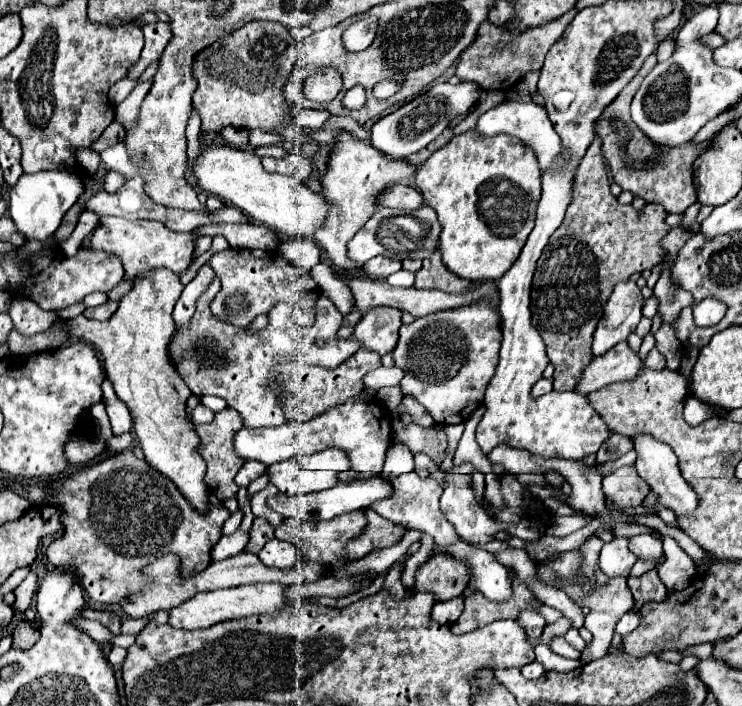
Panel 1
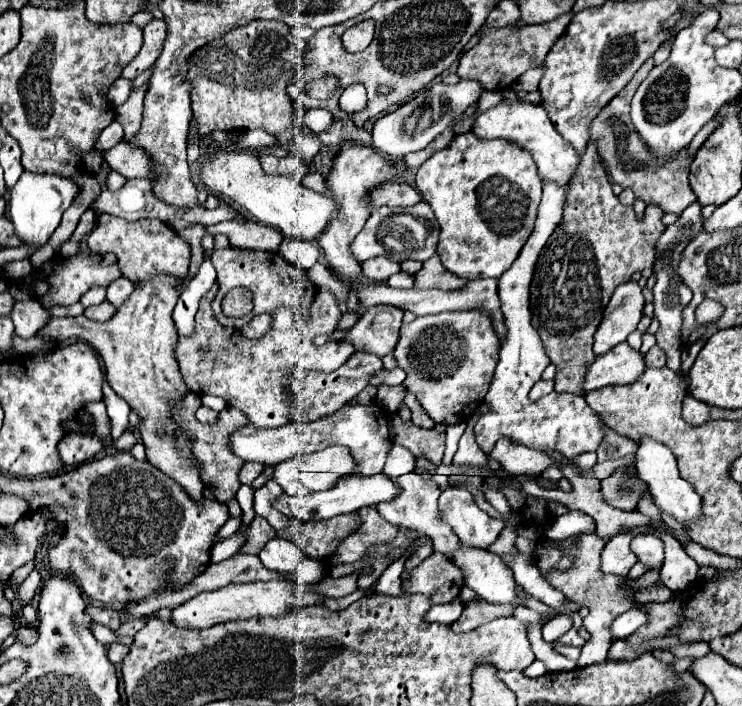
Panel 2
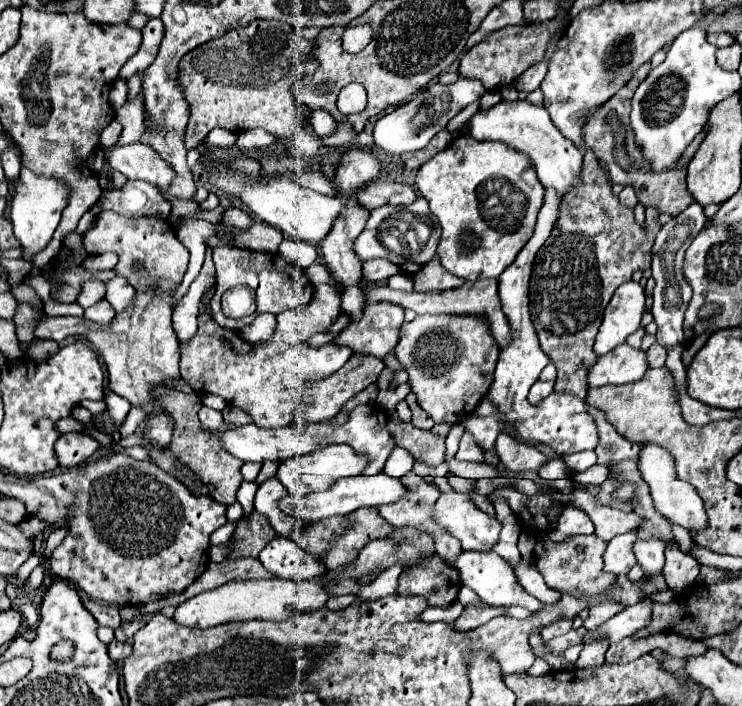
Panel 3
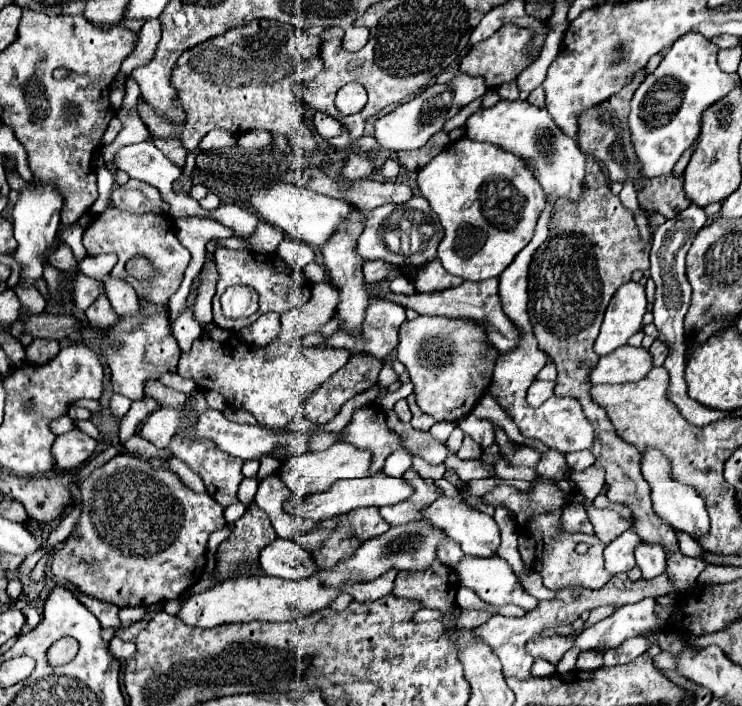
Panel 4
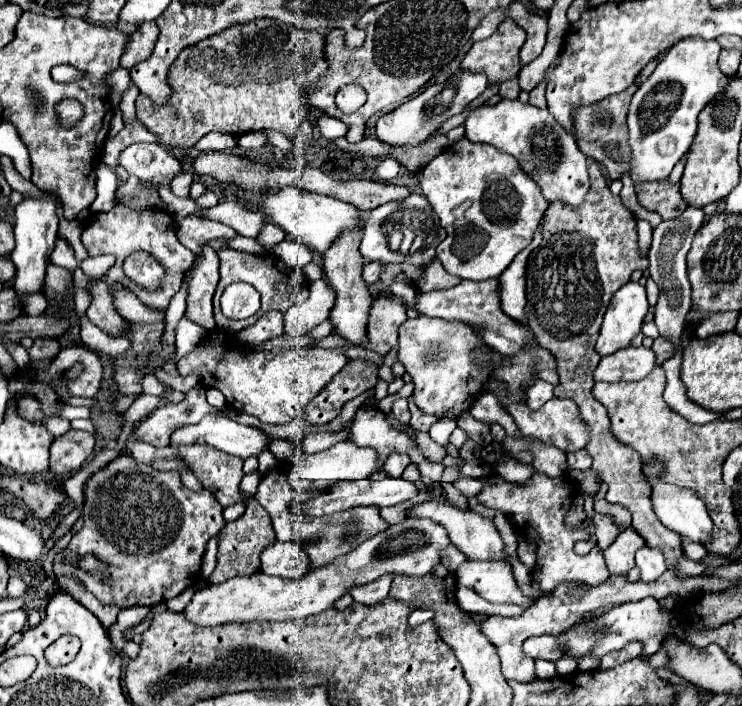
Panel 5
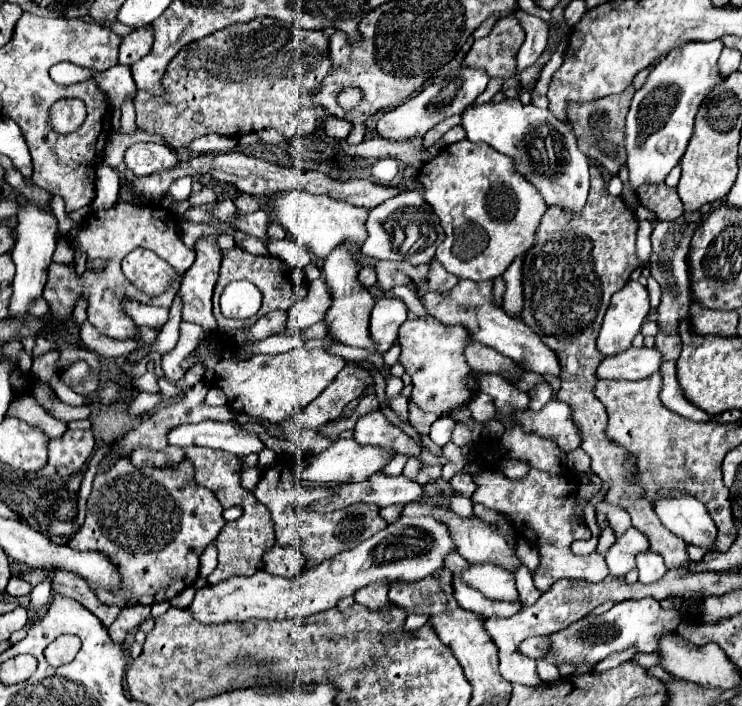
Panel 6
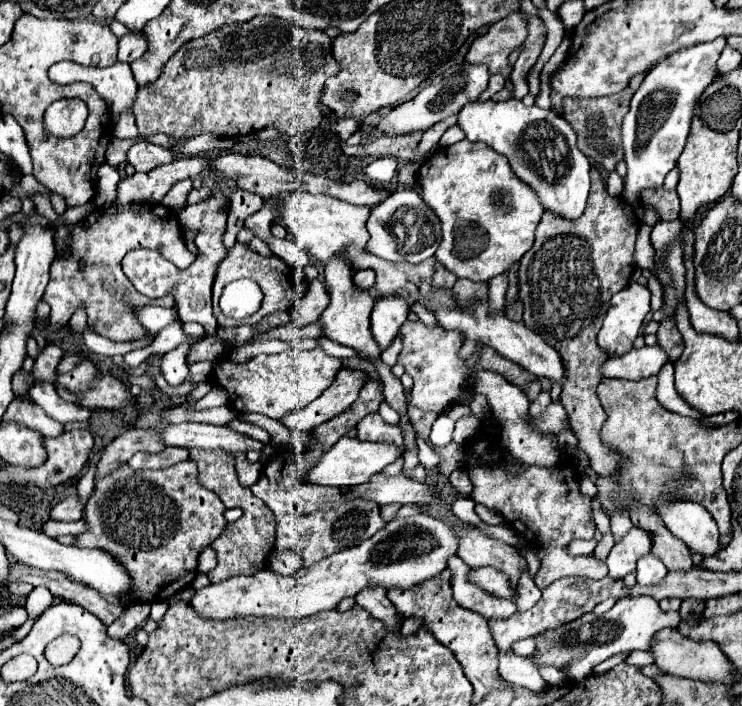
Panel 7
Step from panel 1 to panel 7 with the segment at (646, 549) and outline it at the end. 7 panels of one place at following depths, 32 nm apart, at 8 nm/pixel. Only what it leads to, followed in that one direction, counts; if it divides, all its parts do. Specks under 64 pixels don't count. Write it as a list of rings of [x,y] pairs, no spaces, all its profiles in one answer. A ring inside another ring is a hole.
[[[648,554],[648,556],[644,556],[644,558],[638,560],[636,582],[638,582],[638,584],[658,584],[658,582],[664,580],[666,572],[668,572],[668,570],[664,568],[664,564],[662,564],[656,556]]]

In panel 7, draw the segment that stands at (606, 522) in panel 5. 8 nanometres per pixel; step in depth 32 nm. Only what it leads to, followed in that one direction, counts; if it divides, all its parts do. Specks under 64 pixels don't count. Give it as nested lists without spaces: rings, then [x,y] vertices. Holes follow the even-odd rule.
[[[606,534],[606,536],[602,536],[600,544],[598,544],[598,546],[596,546],[596,550],[594,550],[594,556],[596,556],[596,560],[606,560],[608,552],[612,550],[612,546],[614,546],[614,538],[612,538],[612,534]]]

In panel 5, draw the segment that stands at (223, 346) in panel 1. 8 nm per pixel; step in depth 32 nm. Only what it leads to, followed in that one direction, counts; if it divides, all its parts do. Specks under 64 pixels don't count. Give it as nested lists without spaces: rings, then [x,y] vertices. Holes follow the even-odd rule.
[[[316,280],[310,286],[310,298],[298,306],[292,306],[286,312],[286,322],[284,322],[284,334],[290,338],[296,338],[300,334],[306,334],[310,328],[316,324],[324,322],[328,318],[328,310],[334,302],[334,292],[326,284],[326,280]],[[324,292],[324,294],[320,294]],[[322,308],[322,312],[318,312]],[[212,332],[206,342],[198,344],[188,356],[180,360],[180,374],[190,372],[200,376],[200,384],[206,388],[218,388],[230,408],[248,412],[266,424],[286,424],[300,416],[300,410],[324,390],[324,386],[338,374],[348,362],[338,350],[324,348],[292,348],[286,352],[246,352],[236,342],[228,342],[226,332]]]

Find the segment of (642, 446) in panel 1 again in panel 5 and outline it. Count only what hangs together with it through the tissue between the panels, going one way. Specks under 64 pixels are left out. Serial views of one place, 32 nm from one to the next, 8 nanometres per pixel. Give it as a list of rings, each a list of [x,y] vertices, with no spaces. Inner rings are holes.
[[[648,464],[648,468],[644,468],[644,474],[654,482],[652,488],[652,504],[654,504],[654,512],[660,518],[660,522],[670,528],[672,532],[678,532],[682,538],[688,538],[690,542],[696,544],[706,544],[712,536],[714,524],[708,516],[708,510],[704,506],[704,502],[700,498],[696,498],[696,494],[688,488],[676,488],[672,484],[664,484],[658,480],[660,476],[660,464]]]

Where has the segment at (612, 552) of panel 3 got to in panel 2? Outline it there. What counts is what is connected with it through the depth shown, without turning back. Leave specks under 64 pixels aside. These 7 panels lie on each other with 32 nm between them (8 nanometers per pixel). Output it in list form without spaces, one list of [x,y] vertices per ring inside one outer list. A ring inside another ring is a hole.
[[[618,534],[610,542],[606,542],[606,548],[602,552],[602,572],[616,574],[616,576],[628,576],[630,568],[636,564],[636,556],[630,550],[632,534]]]

